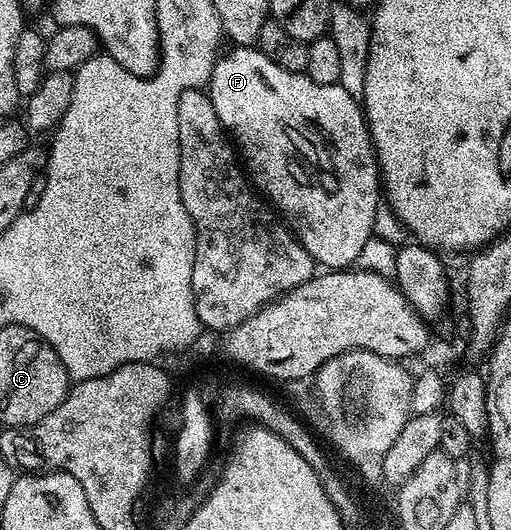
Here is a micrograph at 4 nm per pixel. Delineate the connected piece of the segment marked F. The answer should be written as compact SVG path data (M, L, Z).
M237 46L231 50L233 51L230 54L222 53L218 57L207 83L207 93L211 104L215 104L215 116L219 116L226 131L232 135L239 147L244 169L251 175L252 185L270 203L273 201L277 205L276 213L293 231L293 237L303 244L303 248L307 248L307 252L313 257L313 261L318 267L324 268L326 271L352 267L359 252L363 249L363 244L366 244L367 240L373 236L376 206L383 202L383 183L377 169L377 153L373 150L373 137L369 135L369 124L365 120L362 103L356 97L349 95L341 85L315 84L315 80L311 80L305 73L296 74L287 72L287 68L279 68L279 64L275 64L275 60L271 60L263 51L253 46Z

